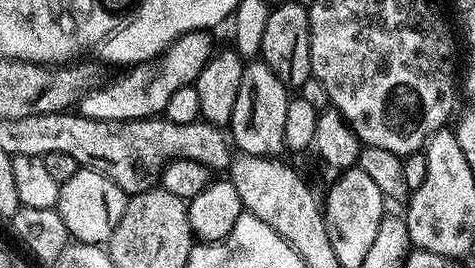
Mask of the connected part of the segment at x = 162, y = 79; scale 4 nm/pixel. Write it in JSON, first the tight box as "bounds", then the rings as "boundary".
{"bounds":[78,30,214,121],"boundary":[[[207,30],[187,31],[178,35],[164,54],[159,56],[160,72],[145,85],[144,91],[136,91],[132,83],[124,83],[120,87],[121,95],[116,99],[116,91],[112,85],[90,92],[78,104],[79,114],[91,119],[105,119],[106,121],[130,121],[131,119],[155,119],[164,115],[166,105],[174,93],[191,88],[196,82],[198,73],[208,64],[214,54],[212,39]]]}

